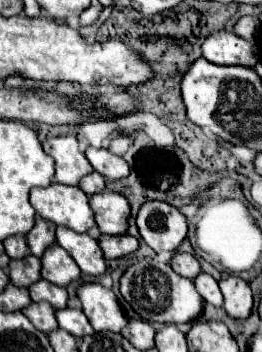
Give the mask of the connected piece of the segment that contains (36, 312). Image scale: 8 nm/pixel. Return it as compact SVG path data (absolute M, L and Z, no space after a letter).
M31 302L27 308L21 310L31 324L41 330L41 332L49 332L53 328L57 328L57 320L55 320L55 310L51 304L47 302Z

